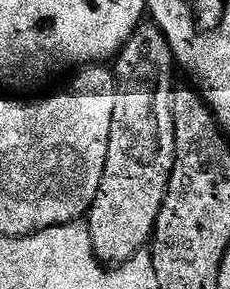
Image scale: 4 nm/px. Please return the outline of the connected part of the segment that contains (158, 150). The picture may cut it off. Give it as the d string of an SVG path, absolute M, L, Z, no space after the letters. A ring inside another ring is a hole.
M152 23L138 25L115 58L117 98L107 167L103 167L99 195L95 195L95 203L87 214L93 250L106 267L132 261L136 253L150 244L157 225L177 154L175 119L171 115L173 69L171 47L161 28Z

